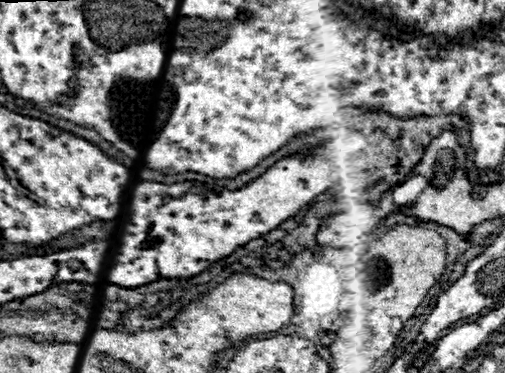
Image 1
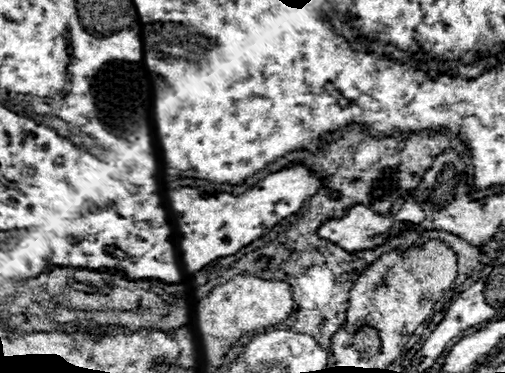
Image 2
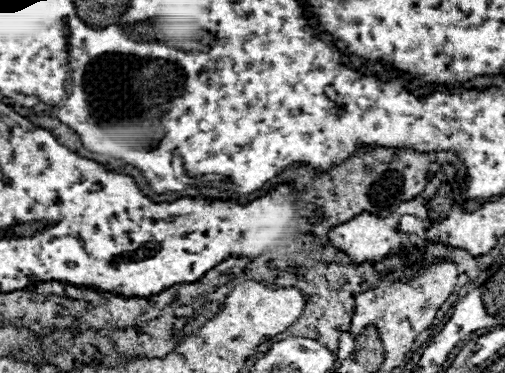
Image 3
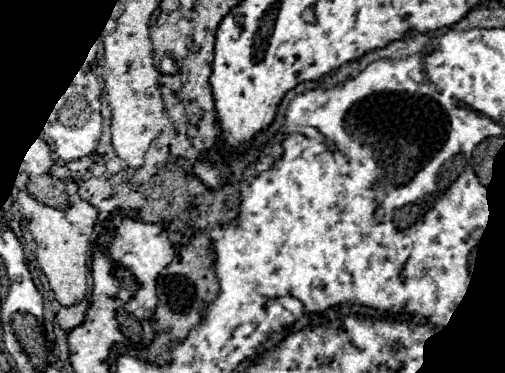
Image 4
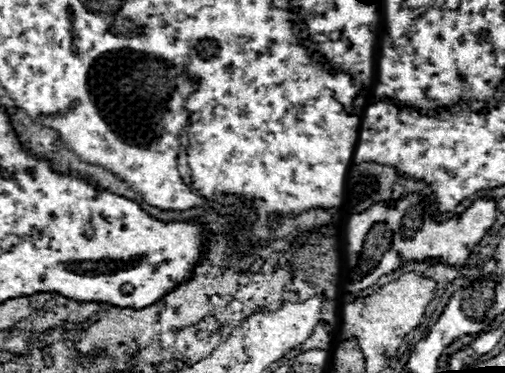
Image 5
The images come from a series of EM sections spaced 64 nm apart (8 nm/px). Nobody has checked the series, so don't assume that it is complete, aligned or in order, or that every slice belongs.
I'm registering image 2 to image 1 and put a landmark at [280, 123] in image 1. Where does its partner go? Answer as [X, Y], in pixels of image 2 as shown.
[290, 118]

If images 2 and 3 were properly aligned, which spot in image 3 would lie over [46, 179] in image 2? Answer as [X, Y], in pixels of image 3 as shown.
[42, 175]

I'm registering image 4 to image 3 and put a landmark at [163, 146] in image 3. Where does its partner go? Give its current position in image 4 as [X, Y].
[335, 134]

